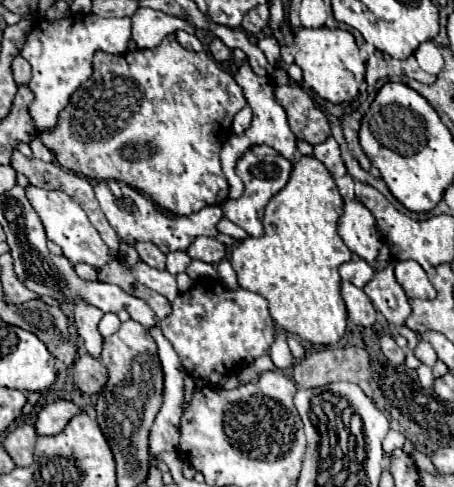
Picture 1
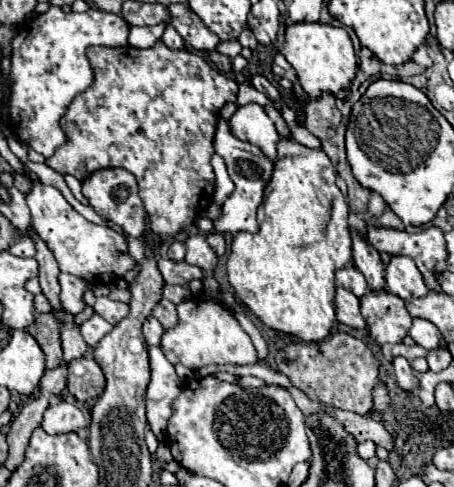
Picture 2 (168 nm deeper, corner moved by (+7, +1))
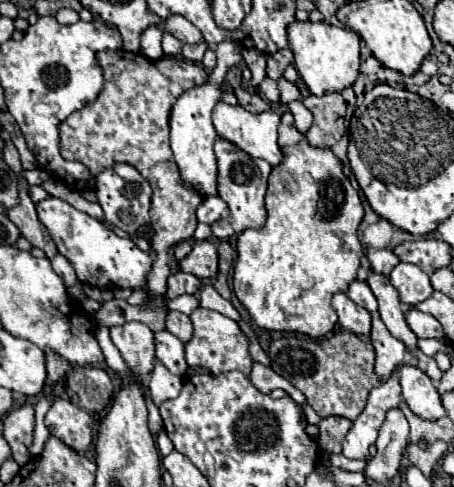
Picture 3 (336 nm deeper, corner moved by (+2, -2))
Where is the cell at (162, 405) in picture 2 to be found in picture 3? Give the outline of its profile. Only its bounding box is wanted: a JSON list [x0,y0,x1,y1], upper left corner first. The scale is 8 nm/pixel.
[148,361,182,405]

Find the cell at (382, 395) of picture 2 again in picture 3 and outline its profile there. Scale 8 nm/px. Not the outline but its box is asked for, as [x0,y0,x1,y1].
[342,371,401,459]

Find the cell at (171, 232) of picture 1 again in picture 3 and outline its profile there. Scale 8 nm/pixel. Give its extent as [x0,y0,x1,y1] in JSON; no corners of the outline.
[96,163,152,233]

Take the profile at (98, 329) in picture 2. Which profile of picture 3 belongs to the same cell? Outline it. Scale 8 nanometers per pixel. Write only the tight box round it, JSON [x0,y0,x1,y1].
[110,321,154,377]

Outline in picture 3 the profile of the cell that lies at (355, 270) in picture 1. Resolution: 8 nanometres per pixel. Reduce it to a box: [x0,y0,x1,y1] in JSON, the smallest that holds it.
[348,281,378,313]

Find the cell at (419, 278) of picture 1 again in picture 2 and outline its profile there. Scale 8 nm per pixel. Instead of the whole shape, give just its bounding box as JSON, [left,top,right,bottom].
[385,256,429,300]

